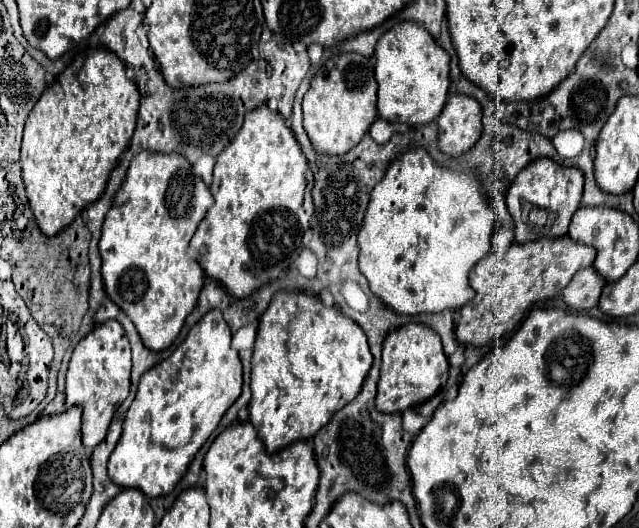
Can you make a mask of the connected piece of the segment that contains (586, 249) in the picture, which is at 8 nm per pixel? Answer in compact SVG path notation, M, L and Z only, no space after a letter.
M568 235L532 243L512 243L504 257L488 251L470 271L470 285L476 291L476 297L460 309L460 321L454 329L456 339L462 345L470 343L482 347L488 341L511 333L532 303L558 295L570 283L574 273L592 267L594 257L594 247L572 241Z

